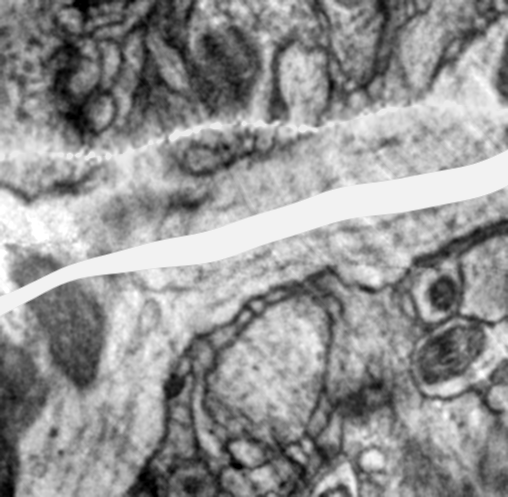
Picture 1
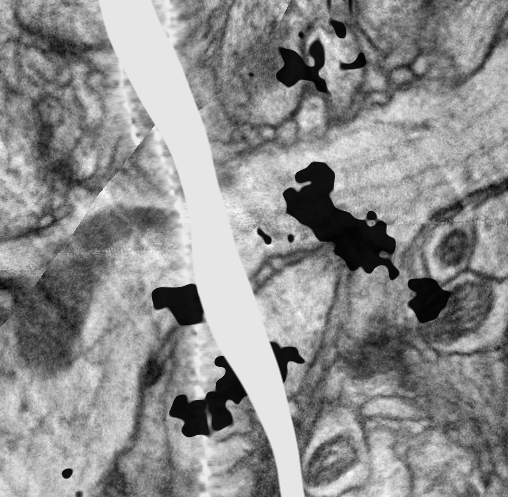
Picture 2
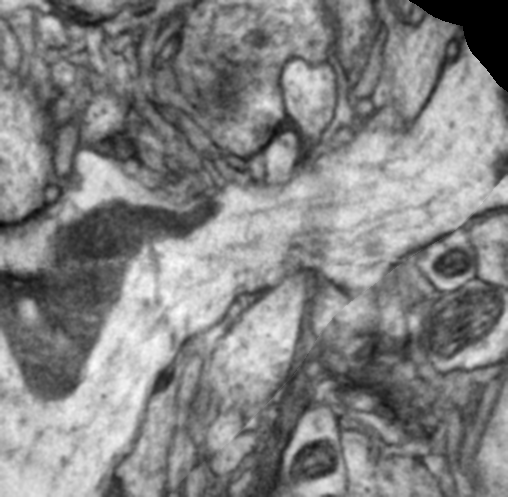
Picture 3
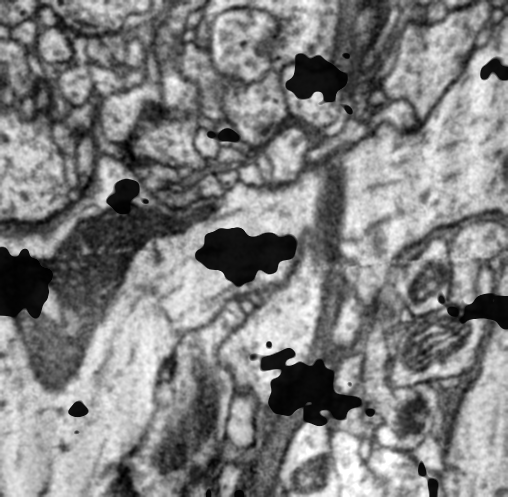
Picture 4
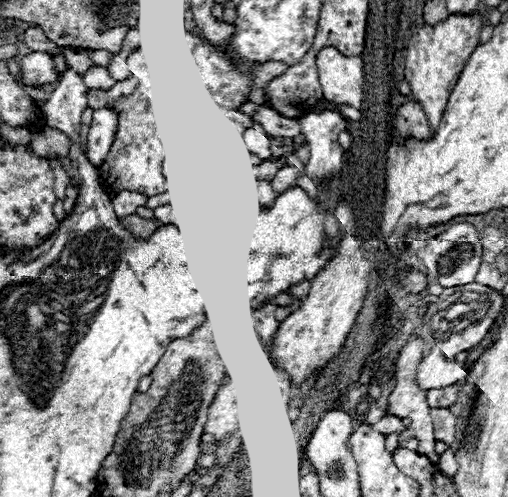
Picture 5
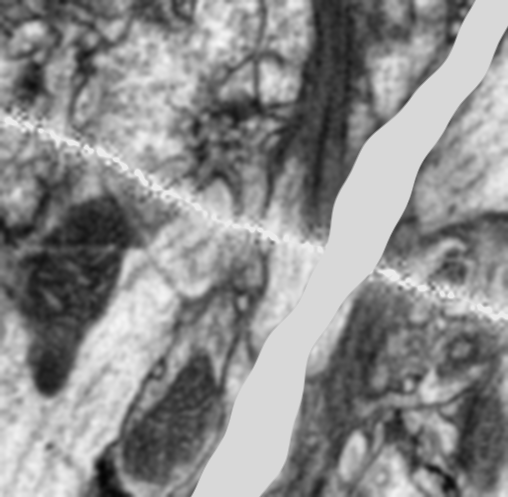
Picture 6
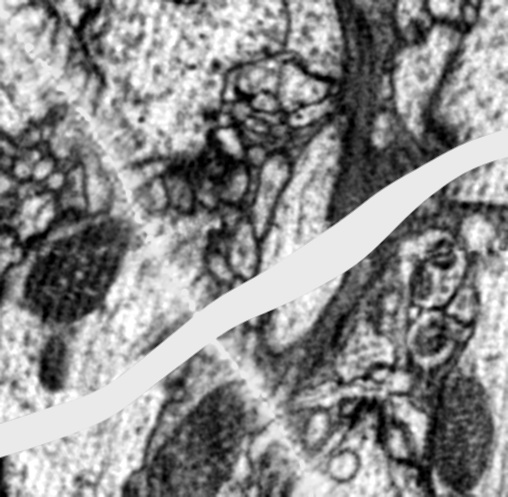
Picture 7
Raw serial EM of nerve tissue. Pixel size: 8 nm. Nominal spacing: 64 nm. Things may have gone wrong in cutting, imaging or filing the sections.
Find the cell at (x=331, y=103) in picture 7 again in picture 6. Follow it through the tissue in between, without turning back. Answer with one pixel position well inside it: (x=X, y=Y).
(x=255, y=183)

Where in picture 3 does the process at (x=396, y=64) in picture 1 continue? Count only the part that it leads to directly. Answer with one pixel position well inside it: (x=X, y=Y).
(x=393, y=116)

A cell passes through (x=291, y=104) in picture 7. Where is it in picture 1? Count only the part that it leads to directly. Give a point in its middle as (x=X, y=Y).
(x=302, y=76)

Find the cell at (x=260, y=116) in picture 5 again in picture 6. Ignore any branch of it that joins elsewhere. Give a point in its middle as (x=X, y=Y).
(x=232, y=136)

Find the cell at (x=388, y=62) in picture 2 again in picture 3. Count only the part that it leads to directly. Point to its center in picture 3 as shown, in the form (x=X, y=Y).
(x=369, y=79)

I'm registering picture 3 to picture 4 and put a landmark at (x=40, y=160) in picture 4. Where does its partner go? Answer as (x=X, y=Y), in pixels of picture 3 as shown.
(x=17, y=150)

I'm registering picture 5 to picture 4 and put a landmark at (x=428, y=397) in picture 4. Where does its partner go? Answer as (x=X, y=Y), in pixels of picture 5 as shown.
(x=455, y=398)

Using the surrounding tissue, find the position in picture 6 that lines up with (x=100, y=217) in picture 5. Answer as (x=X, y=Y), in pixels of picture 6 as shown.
(x=105, y=183)

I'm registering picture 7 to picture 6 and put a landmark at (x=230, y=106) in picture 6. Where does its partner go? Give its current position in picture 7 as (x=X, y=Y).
(x=246, y=96)

